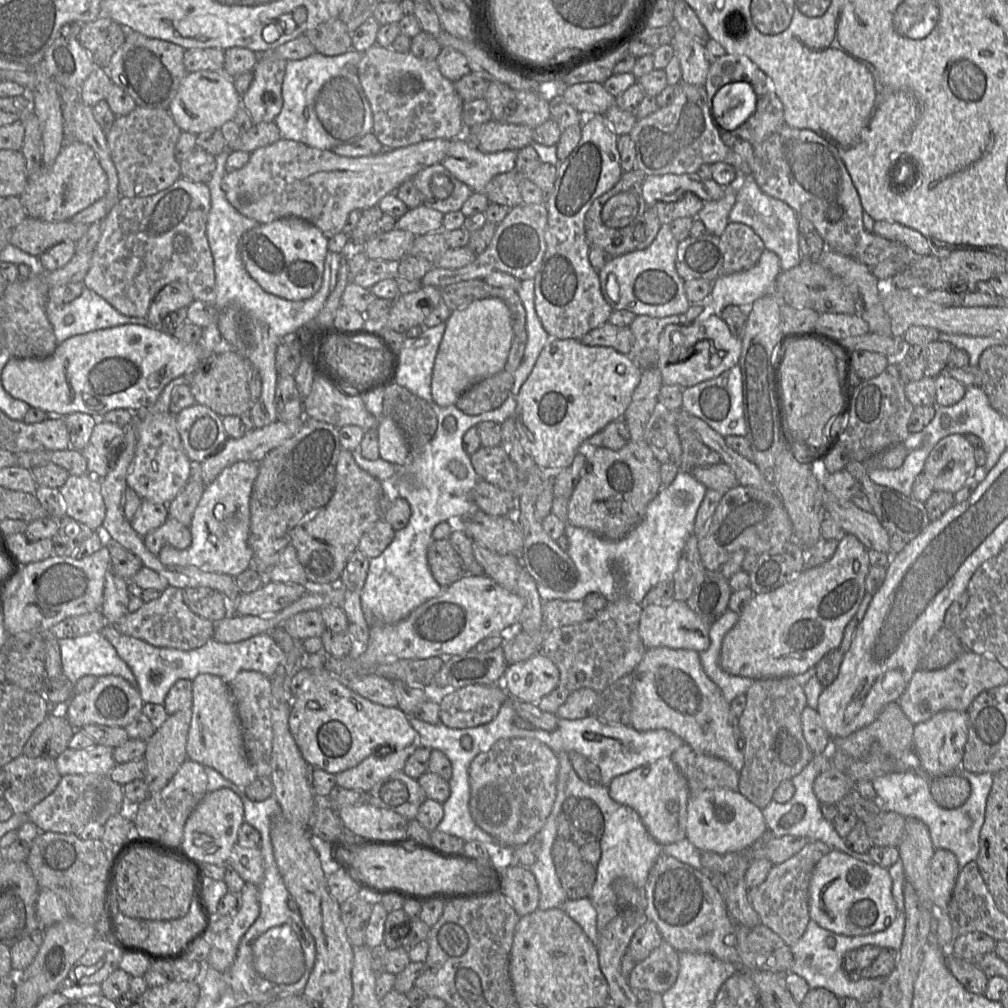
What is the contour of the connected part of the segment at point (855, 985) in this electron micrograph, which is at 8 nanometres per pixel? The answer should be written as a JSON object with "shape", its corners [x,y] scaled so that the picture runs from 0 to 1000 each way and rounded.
{"shape":[[[891,903],[886,915],[877,923],[852,929],[829,927],[804,913],[795,931],[784,938],[788,949],[788,955],[784,964],[796,969],[802,975],[804,981],[818,980],[827,985],[831,990],[844,989],[850,991],[853,995],[871,992],[879,969],[865,971],[851,968],[851,963],[845,966],[839,965],[835,959],[836,947],[840,943],[849,942],[858,937],[892,942],[896,933],[897,921],[898,906]]]}

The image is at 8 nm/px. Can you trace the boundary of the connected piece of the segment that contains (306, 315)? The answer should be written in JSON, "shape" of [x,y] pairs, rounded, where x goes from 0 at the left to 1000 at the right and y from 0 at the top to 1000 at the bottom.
{"shape":[[[223,149],[214,155],[214,167],[204,182],[209,194],[209,206],[204,223],[204,234],[212,258],[214,300],[213,305],[217,309],[234,303],[249,314],[264,321],[268,327],[279,336],[285,336],[289,332],[296,331],[302,321],[310,318],[322,302],[327,287],[327,250],[324,251],[320,279],[317,287],[307,297],[289,299],[278,296],[264,290],[247,273],[239,257],[236,242],[240,233],[248,227],[258,223],[257,220],[239,213],[224,197],[219,187],[219,181],[223,173],[223,162],[227,150]]]}

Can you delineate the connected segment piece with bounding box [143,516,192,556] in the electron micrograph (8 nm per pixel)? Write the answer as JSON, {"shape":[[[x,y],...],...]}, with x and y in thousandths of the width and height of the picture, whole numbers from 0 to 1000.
{"shape":[[[168,512],[162,521],[150,526],[142,536],[146,545],[157,552],[164,541],[185,545],[190,538],[190,531],[188,523]]]}

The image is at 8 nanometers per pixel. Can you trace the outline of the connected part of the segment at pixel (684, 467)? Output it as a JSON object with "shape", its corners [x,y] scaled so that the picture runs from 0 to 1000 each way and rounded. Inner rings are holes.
{"shape":[[[672,420],[672,429],[677,443],[675,468],[685,468],[690,463],[716,459],[714,451],[701,443],[683,421]]]}

